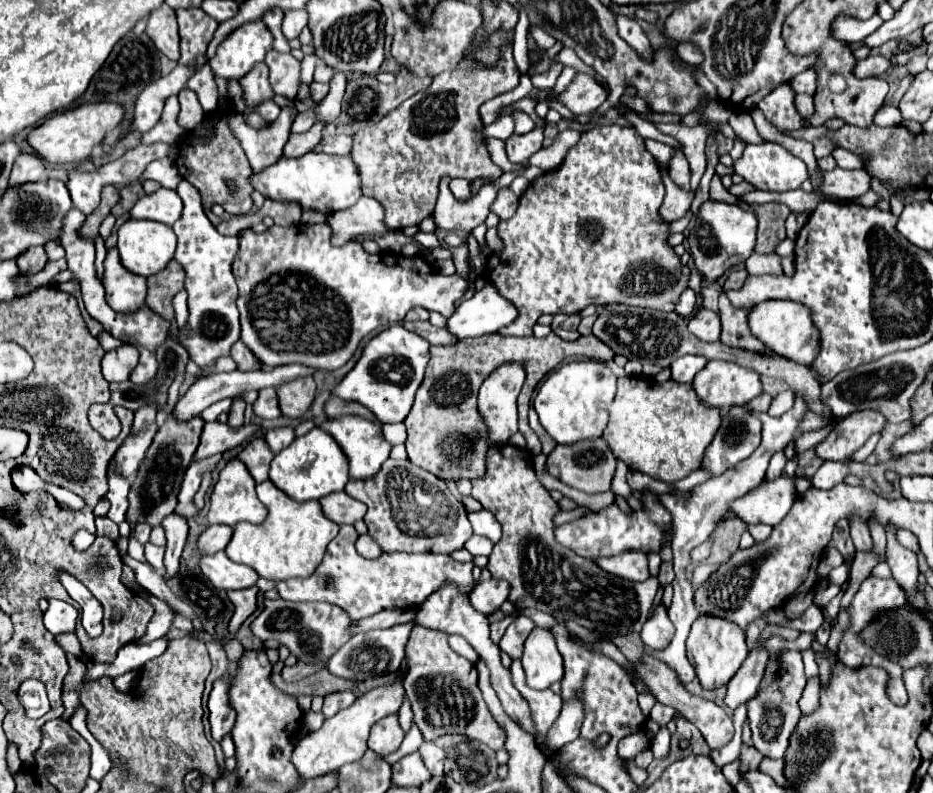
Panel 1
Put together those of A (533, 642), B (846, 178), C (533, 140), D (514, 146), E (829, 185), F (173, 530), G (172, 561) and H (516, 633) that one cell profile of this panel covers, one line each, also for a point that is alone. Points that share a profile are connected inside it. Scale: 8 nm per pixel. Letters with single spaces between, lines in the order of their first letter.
A
B E
C D
F G
H

